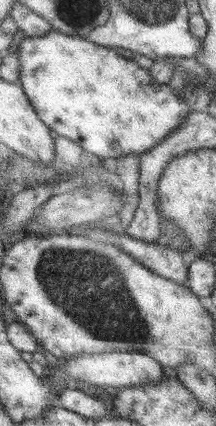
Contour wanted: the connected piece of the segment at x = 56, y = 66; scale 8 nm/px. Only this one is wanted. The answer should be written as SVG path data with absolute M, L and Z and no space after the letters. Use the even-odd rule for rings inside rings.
M53 29L47 35L27 36L21 41L17 49L19 57L21 57L21 67L23 67L21 68L20 75L22 86L32 101L37 113L40 114L40 118L58 135L68 137L69 139L73 139L73 141L77 141L77 143L81 143L83 149L86 149L89 155L111 161L117 157L123 157L123 155L127 155L127 153L139 157L139 155L157 147L175 128L181 126L181 124L187 120L187 116L193 112L191 111L191 107L189 107L189 103L187 103L187 99L181 99L181 97L175 93L175 89L171 89L168 84L155 82L151 78L149 69L141 67L141 65L133 59L126 59L123 55L119 55L115 48L97 45L97 42L88 41L86 38L83 38L83 36L72 36Z

